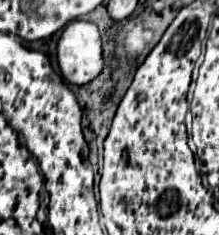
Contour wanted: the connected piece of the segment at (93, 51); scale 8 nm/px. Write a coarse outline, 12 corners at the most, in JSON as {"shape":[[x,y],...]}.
{"shape":[[69,22],[57,60],[69,84],[95,80],[105,66],[97,24]]}

